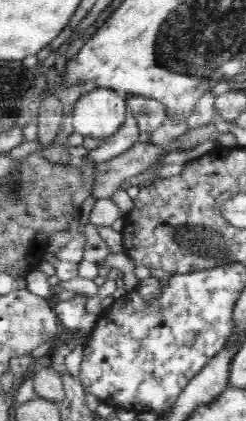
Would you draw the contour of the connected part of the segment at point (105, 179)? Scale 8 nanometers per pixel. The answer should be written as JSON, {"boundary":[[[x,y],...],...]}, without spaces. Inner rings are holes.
{"boundary":[[[137,142],[131,149],[108,159],[104,162],[99,162],[95,165],[95,172],[93,178],[93,193],[92,195],[97,199],[104,199],[113,196],[113,194],[122,187],[124,181],[127,178],[143,174],[145,169],[148,169],[159,157],[163,155],[163,149],[166,145],[155,145],[154,143],[148,142]]]}

